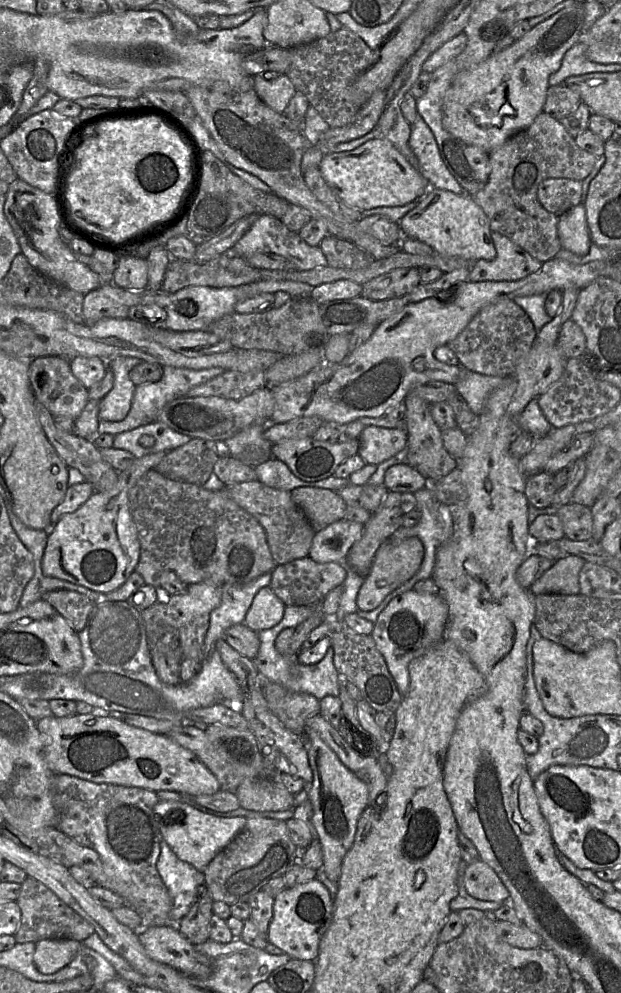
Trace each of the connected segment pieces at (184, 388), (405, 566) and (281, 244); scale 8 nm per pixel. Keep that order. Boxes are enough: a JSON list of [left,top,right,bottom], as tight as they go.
[[97,366,225,435],[356,537,424,611],[231,214,327,271]]

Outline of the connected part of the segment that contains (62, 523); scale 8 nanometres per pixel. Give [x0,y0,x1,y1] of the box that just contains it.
[42,452,166,594]

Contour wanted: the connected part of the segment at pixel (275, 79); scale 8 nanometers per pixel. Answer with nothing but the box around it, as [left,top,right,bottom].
[252,71,296,113]

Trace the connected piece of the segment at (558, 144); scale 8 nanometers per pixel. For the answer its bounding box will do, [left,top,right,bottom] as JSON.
[471,112,596,263]

